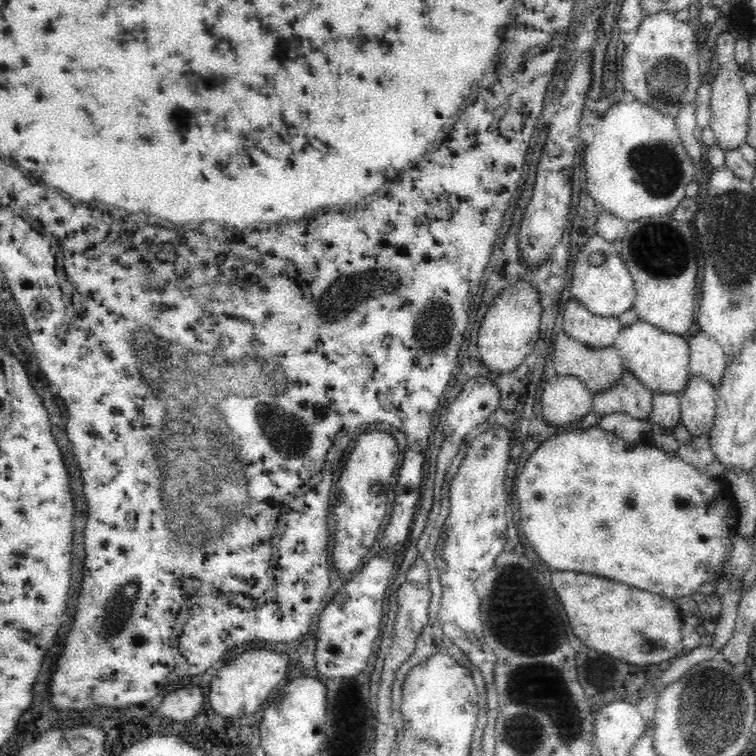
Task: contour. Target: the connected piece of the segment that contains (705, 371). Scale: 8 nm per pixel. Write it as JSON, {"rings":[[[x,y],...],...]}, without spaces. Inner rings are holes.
{"rings":[[[696,332],[688,340],[689,366],[692,376],[702,376],[708,379],[714,387],[720,384],[727,363],[723,348],[712,336]]]}

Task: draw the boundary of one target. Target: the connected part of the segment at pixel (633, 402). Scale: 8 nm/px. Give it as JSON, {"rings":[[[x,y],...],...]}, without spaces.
{"rings":[[[625,369],[614,386],[593,393],[592,407],[601,416],[626,412],[634,418],[648,419],[653,410],[653,390]]]}

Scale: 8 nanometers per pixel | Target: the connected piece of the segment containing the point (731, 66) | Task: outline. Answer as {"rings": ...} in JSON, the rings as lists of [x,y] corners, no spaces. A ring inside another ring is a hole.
{"rings":[[[724,31],[718,35],[715,40],[713,50],[718,59],[718,68],[711,84],[711,119],[709,128],[714,131],[719,140],[719,146],[732,150],[738,148],[740,144],[746,142],[748,134],[748,93],[742,87],[743,67],[736,62],[735,55],[736,39],[730,34],[730,31]]]}

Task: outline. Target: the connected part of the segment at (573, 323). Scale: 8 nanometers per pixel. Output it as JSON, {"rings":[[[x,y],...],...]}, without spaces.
{"rings":[[[574,298],[566,302],[560,315],[566,334],[590,348],[612,346],[622,330],[618,316],[592,314]]]}

